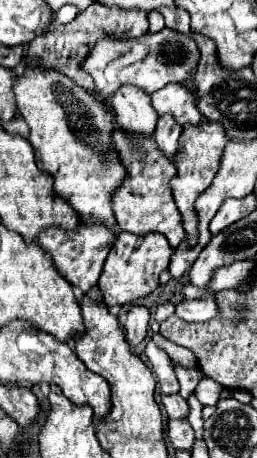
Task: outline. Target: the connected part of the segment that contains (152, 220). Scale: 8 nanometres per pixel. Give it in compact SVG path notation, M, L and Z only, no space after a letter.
M116 126L114 130L114 142L116 150L120 154L122 164L128 170L128 178L124 184L116 190L112 198L112 210L118 222L120 230L126 230L136 236L144 236L150 232L160 232L168 238L172 248L178 248L178 244L186 238L186 232L182 228L180 212L174 204L170 180L176 176L176 166L172 160L168 160L156 142L152 138L142 138L142 136L124 136L120 128Z

